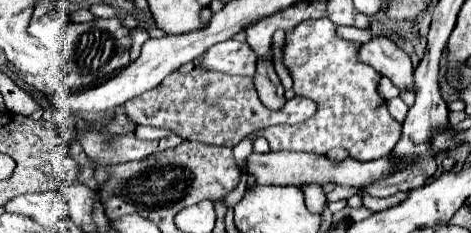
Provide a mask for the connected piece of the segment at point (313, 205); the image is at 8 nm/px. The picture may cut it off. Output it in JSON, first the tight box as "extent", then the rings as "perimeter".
{"extent":[299,183,323,215],"perimeter":[[[305,183],[305,185],[301,185],[299,187],[301,191],[303,191],[303,195],[305,195],[305,203],[307,203],[307,209],[311,211],[311,213],[315,213],[315,215],[321,215],[321,211],[323,209],[319,209],[319,195],[323,195],[323,187],[319,185],[319,183]]]}

